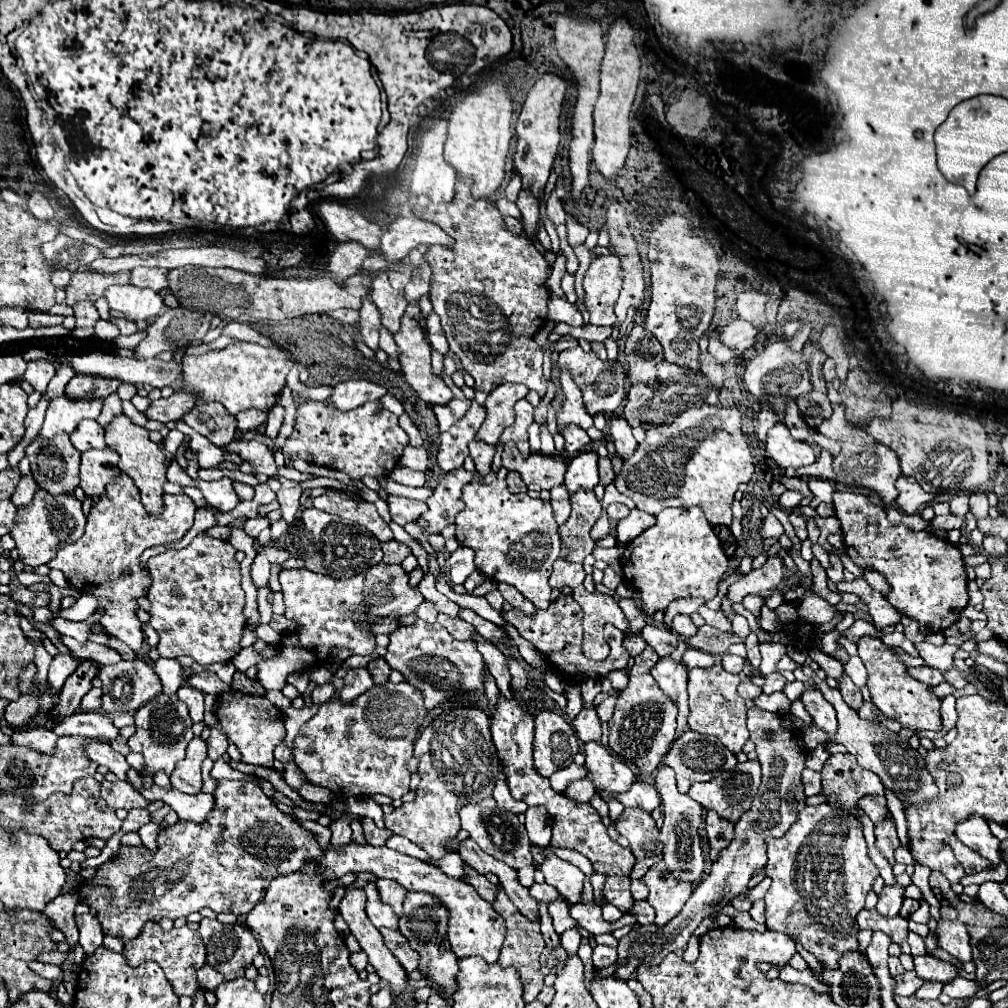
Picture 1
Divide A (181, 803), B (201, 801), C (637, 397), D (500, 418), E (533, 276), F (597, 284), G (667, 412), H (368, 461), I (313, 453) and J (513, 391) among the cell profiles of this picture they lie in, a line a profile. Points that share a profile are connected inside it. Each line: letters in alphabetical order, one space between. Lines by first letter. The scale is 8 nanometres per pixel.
A B
C G
D J
E
F
H I

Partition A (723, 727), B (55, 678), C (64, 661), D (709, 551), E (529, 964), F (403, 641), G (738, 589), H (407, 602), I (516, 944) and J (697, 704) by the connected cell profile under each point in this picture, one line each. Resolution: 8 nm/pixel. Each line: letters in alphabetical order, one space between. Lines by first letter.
A J
B C
D
E I
F
G
H

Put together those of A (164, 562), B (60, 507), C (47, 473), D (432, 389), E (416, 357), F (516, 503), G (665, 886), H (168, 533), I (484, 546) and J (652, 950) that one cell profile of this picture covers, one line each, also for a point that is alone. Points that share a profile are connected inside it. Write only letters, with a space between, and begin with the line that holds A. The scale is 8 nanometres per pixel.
A
B
C
D E
F I
G
H
J

